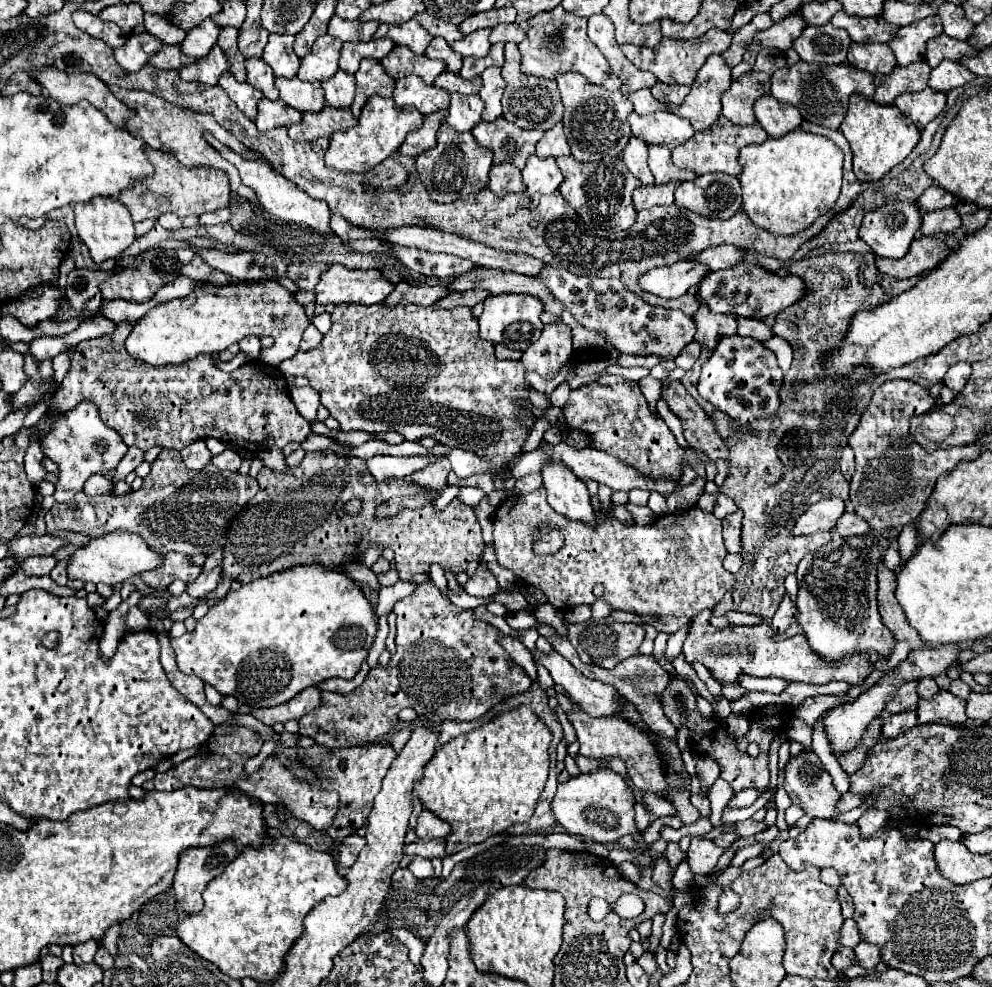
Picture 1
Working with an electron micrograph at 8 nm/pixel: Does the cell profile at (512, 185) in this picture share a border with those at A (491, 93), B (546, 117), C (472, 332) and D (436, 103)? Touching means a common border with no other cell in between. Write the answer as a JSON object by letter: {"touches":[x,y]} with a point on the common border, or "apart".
{"A":"apart","B":"apart","C":"apart","D":"apart"}

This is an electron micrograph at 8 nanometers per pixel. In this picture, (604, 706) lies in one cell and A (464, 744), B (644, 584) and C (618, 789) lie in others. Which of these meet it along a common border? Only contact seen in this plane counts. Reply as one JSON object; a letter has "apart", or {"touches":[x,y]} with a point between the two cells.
{"A":"apart","B":"apart","C":"apart"}

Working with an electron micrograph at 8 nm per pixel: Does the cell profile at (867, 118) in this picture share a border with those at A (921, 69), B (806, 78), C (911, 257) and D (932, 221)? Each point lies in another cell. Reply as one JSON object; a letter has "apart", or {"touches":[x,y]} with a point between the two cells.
{"A":{"touches":[881,104]},"B":{"touches":[848,104]},"C":"apart","D":"apart"}

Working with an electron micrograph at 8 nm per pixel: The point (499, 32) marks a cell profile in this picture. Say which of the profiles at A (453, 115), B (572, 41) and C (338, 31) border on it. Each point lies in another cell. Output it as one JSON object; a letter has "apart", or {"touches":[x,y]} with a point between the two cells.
{"A":"apart","B":{"touches":[526,32]},"C":"apart"}

